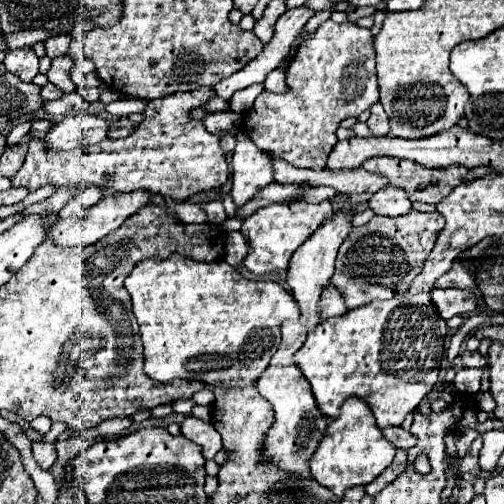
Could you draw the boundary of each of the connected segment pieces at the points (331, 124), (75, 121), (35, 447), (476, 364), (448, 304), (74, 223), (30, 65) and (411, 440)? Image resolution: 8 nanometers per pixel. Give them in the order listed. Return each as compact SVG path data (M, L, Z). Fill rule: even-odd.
M326 20L322 26L318 26L318 30L316 30L314 34L310 34L310 36L304 40L304 44L300 44L298 54L292 58L290 66L286 68L286 84L288 84L288 88L290 88L286 94L274 94L274 92L264 90L264 92L256 98L254 106L252 106L252 108L246 112L246 116L242 118L242 128L248 132L250 140L252 140L252 142L262 150L262 152L270 152L272 158L282 158L282 160L286 160L288 164L292 164L292 166L296 166L296 168L324 170L324 168L326 168L328 154L332 152L334 144L338 144L336 130L338 130L340 122L346 120L346 118L352 118L352 116L354 116L354 118L360 116L364 110L368 110L372 104L378 102L378 84L376 84L376 68L374 68L374 38L372 38L370 30L360 28L360 26L356 26L356 24L350 24L350 22L336 24L336 22L332 22L332 20Z
M82 114L60 120L44 136L44 142L50 150L74 150L104 140L106 132L108 132L108 120L104 120L102 116Z
M32 442L32 452L34 452L34 458L38 460L38 464L44 470L50 470L50 466L54 464L54 444Z
M464 352L462 354L462 364L466 368L486 368L488 360L480 352Z
M434 288L430 292L430 300L432 300L438 316L442 316L444 320L450 320L452 316L464 316L464 314L476 312L476 308L478 308L472 292L456 290L456 288L448 288L448 290Z
M132 192L132 194L120 194L120 196L102 198L96 206L90 208L90 218L84 218L84 220L80 220L80 218L64 218L64 220L52 224L48 228L48 232L46 232L46 236L52 238L54 246L58 246L58 248L90 246L90 244L98 242L102 236L116 230L130 215L138 212L148 200L150 200L148 192Z
M30 46L28 48L20 48L20 50L10 50L6 54L4 66L12 74L16 74L22 82L32 82L34 76L38 74L38 58L30 50Z
M398 426L398 428L386 428L384 438L390 440L396 448L402 448L402 450L408 450L408 448L412 448L416 444L416 438L410 432L406 432L402 426Z

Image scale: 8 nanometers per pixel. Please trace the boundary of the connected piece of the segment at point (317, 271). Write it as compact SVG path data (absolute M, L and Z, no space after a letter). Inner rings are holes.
M338 212L334 214L330 220L326 220L318 232L314 232L314 236L310 236L310 240L306 240L298 250L296 254L292 256L290 260L290 268L288 268L288 286L292 290L292 296L294 300L298 302L300 306L300 314L304 318L308 316L320 316L320 308L318 308L318 302L320 302L320 294L324 288L328 288L330 284L330 278L334 274L334 262L336 262L336 254L338 254L338 248L342 246L342 242L346 240L346 236L350 234L352 230L352 224L350 224L350 214L344 214L344 212Z

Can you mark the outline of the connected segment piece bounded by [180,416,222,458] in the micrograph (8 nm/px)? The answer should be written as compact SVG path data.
M186 416L184 422L180 424L180 430L188 440L196 442L202 448L204 458L214 458L216 452L222 450L220 434L216 432L216 428L210 422L198 420L194 416Z

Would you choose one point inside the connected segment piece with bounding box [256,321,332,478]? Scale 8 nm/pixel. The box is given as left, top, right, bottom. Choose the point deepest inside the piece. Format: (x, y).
(299, 426)

